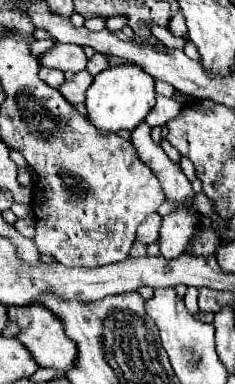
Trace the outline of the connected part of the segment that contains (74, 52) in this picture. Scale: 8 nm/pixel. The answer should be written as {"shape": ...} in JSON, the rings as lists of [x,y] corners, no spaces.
{"shape":[[[56,42],[48,52],[40,56],[40,64],[48,68],[58,68],[62,72],[80,72],[86,68],[86,54],[78,44]]]}

